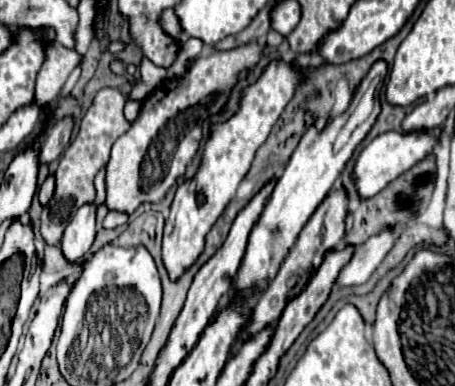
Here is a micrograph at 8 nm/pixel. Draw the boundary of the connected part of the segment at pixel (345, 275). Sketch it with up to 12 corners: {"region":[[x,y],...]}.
{"region":[[391,232],[371,236],[355,248],[335,288],[369,280],[391,246]]}

